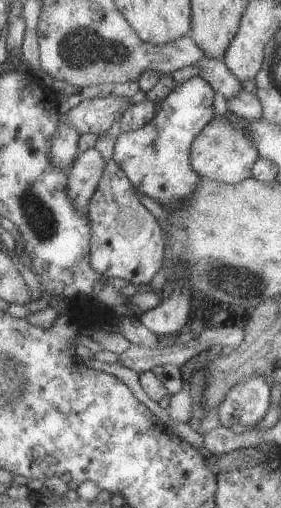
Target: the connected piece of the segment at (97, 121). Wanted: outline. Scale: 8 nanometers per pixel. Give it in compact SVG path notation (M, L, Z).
M105 96L85 99L66 114L61 122L74 124L80 134L102 135L112 127L114 120L128 110L131 104L126 97Z

